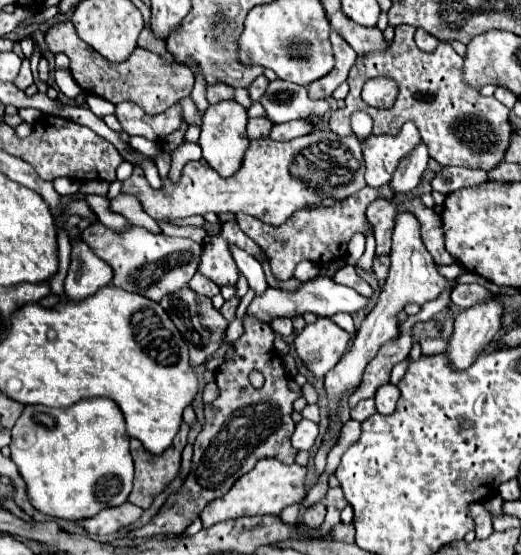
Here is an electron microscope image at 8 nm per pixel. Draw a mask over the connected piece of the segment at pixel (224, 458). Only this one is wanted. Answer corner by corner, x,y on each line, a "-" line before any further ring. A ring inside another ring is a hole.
245,317
243,327
245,333
235,341
235,357
223,359
217,369
215,381
219,385
219,397
203,407
205,425
193,445
193,465
187,475
187,487
183,485
179,491
175,491
147,525
129,531
129,539
181,535
185,527
199,517
199,513
211,499
225,495
231,485
241,475
251,471
261,457
273,457
287,465
293,463
295,457
289,437
295,423
291,419
291,413
293,401
299,397
299,393
293,393
287,387
289,379
287,375
283,375
283,367
279,363
281,357
273,349
275,331
255,317
-
251,371
263,373
265,385
261,389
255,389
249,383

